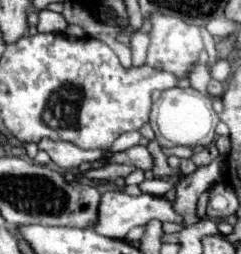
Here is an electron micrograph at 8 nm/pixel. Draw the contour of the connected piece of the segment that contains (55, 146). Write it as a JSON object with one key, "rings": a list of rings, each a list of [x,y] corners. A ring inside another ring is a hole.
{"rings":[[[43,139],[39,141],[39,149],[47,151],[51,161],[63,169],[71,169],[71,167],[79,167],[81,163],[91,163],[95,159],[105,157],[107,153],[101,149],[81,149],[73,143],[63,143],[63,141],[51,141],[51,139]]]}

